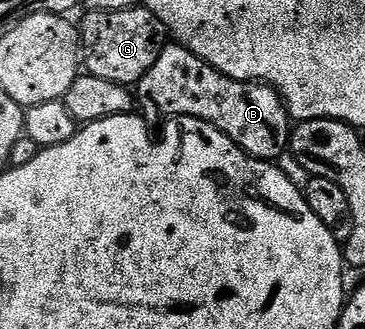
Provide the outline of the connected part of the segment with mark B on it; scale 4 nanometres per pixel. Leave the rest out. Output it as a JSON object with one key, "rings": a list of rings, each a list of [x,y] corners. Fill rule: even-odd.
{"rings":[[[170,41],[167,42],[166,46],[163,47],[160,57],[156,57],[156,65],[152,65],[152,69],[148,69],[148,73],[145,77],[140,80],[136,85],[136,91],[139,96],[142,95],[146,99],[150,99],[150,103],[159,111],[162,115],[170,115],[166,117],[177,117],[180,115],[191,115],[194,119],[203,119],[208,121],[212,125],[216,125],[216,129],[220,129],[220,133],[224,133],[230,138],[236,145],[240,145],[242,151],[246,151],[252,157],[257,159],[265,159],[267,161],[278,161],[283,157],[284,152],[289,148],[290,145],[290,132],[292,130],[292,120],[290,112],[287,111],[285,103],[282,101],[281,95],[274,90],[273,87],[269,87],[267,83],[241,83],[236,81],[232,77],[228,77],[224,73],[220,73],[212,65],[208,65],[208,61],[204,61],[200,57],[196,57],[196,53],[192,53],[187,47],[180,46],[179,43]]]}

